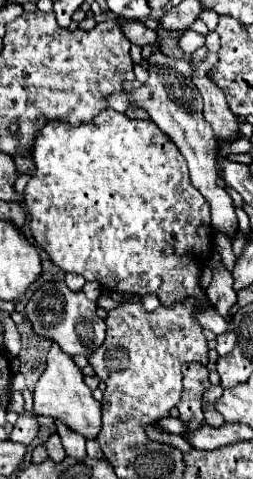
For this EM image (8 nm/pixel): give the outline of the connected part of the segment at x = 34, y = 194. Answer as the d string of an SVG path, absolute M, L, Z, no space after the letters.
M103 109L95 119L91 119L89 123L81 123L79 127L71 127L65 121L49 121L35 139L33 161L37 165L37 169L25 187L23 205L25 205L27 213L31 215L31 233L37 241L37 245L47 251L49 259L59 269L63 269L65 273L79 273L87 281L97 281L105 291L133 293L133 295L145 295L145 293L157 295L163 307L175 307L175 305L187 301L189 297L193 297L197 301L203 301L203 305L199 309L195 309L195 313L193 313L193 317L199 321L199 325L203 329L209 329L215 335L229 331L229 323L219 313L215 313L215 309L209 305L205 289L199 285L199 275L209 265L209 255L213 251L213 229L211 229L209 203L191 185L189 173L187 173L187 161L183 159L177 145L151 119L129 119L125 113L119 113L115 109Z

